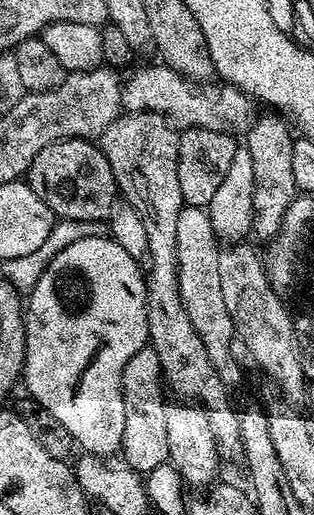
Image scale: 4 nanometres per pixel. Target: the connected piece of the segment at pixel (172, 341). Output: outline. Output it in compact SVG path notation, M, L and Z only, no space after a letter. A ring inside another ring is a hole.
M121 112L120 116L113 119L113 122L106 127L105 131L99 137L98 144L100 150L106 155L106 159L110 163L110 171L114 171L114 179L116 180L116 188L122 194L123 200L134 207L134 211L138 211L138 215L142 215L142 223L146 226L146 243L148 244L148 260L146 265L146 319L148 320L148 339L154 351L158 351L158 363L162 363L162 371L164 372L163 380L166 382L167 388L177 393L179 400L184 403L195 403L197 406L203 407L210 419L210 427L214 427L214 435L216 436L216 446L220 448L221 454L225 458L237 456L240 453L240 414L234 408L231 409L232 401L228 398L229 386L218 375L218 371L214 371L214 363L210 363L210 355L206 355L206 347L202 343L202 339L198 339L198 331L194 331L194 323L190 323L190 315L186 315L186 307L182 303L182 295L178 287L178 259L176 258L176 248L178 247L178 215L184 209L184 200L182 199L182 187L178 187L178 143L180 142L180 133L174 128L168 118L163 117L161 113L130 113Z

